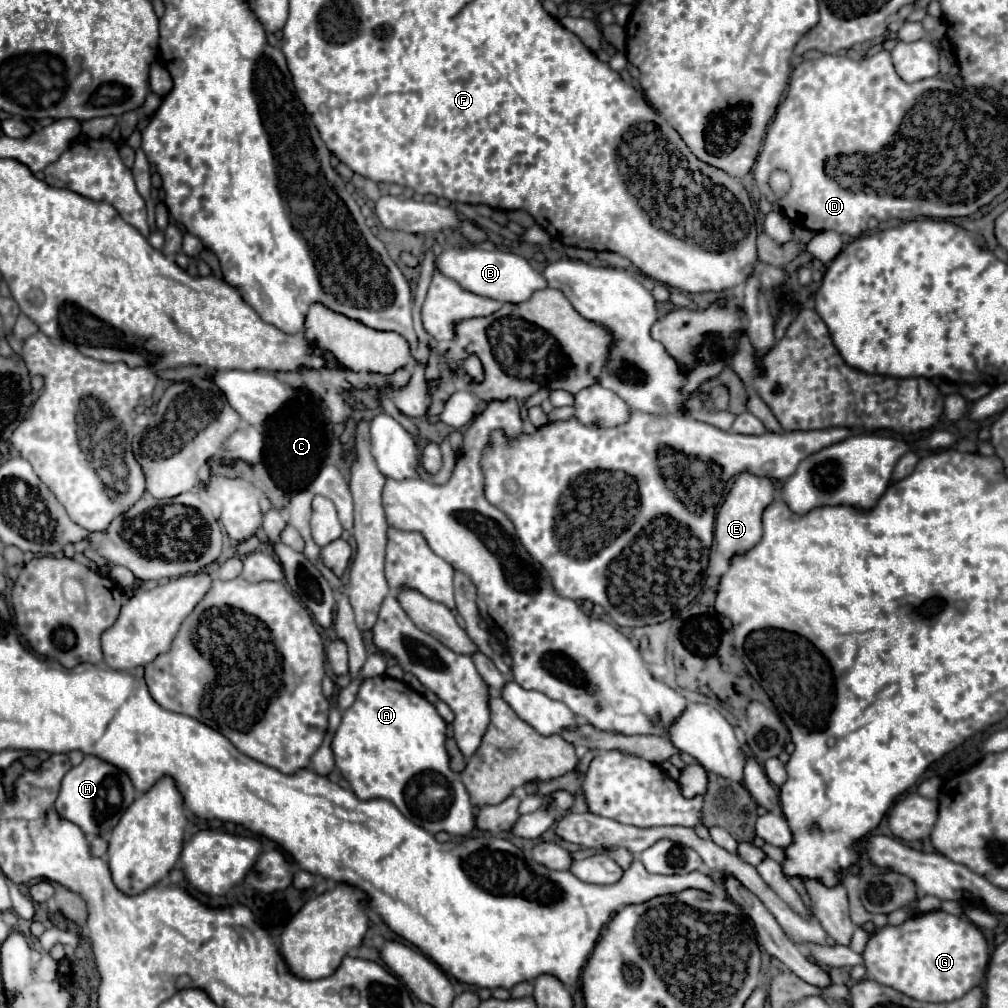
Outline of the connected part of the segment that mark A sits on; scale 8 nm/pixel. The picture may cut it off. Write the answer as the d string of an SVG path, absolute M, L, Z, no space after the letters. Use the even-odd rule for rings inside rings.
M382 674L382 676L362 680L356 702L342 714L342 724L332 740L332 752L334 752L336 768L340 770L342 778L348 780L348 784L352 786L358 798L362 800L384 798L392 802L410 822L428 830L430 834L436 834L440 830L448 834L470 834L476 828L476 810L460 776L450 770L444 742L446 742L446 722L438 714L434 704L428 702L420 692L408 688L406 682ZM438 776L444 778L442 782L450 790L450 798L440 808L432 808L430 804L424 802L424 794L422 794L424 784L420 782L422 778L434 780Z

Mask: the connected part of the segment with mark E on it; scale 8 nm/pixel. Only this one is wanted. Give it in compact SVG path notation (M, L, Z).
M740 472L734 478L730 492L718 508L714 522L714 540L718 552L730 560L734 554L750 550L762 538L762 512L774 500L774 484L770 478L756 476L750 472Z

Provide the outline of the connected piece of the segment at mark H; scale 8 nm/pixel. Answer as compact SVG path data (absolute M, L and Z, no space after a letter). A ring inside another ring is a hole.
M84 756L82 764L74 766L62 780L60 794L56 798L56 810L62 818L78 824L86 836L100 834L102 838L110 838L118 818L126 812L130 802L136 798L136 788L128 774L114 764L100 760L98 756Z

